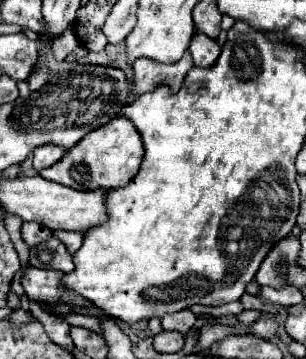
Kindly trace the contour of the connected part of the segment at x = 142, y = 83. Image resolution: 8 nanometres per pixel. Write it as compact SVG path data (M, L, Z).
M183 54L183 58L179 62L173 64L159 64L155 60L149 58L137 58L133 62L133 70L135 70L135 94L145 94L155 90L155 86L159 84L167 84L175 90L181 88L187 72L193 66L193 58L191 54Z

